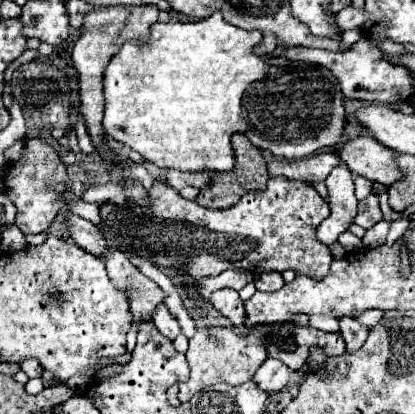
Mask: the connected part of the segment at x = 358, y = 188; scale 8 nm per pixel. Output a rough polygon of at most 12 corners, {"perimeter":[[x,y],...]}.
{"perimeter":[[364,177],[354,181],[358,201],[372,193],[372,182]]}

